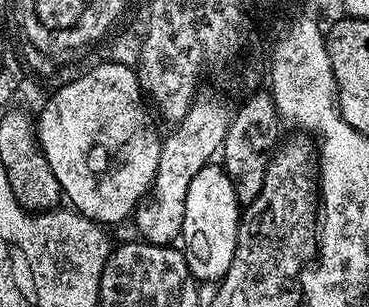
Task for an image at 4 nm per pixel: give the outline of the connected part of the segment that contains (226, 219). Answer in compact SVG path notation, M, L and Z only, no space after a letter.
M209 165L198 169L194 181L190 181L190 190L186 192L186 217L180 230L186 265L196 280L219 281L224 278L234 257L241 214L241 204L234 197L234 187L230 185L230 177L223 166Z

